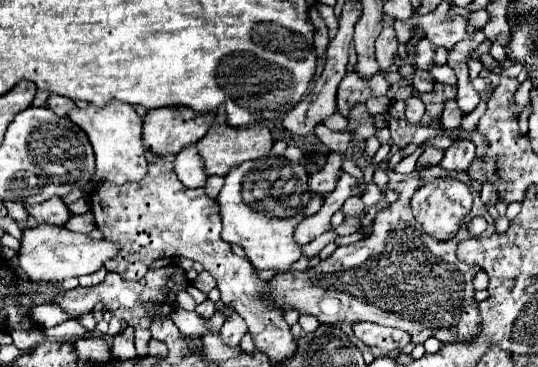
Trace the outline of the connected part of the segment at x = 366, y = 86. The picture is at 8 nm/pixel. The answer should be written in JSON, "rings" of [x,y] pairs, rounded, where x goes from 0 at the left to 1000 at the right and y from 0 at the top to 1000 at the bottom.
{"rings":[[[645,196],[626,245],[626,300],[630,311],[645,311],[656,283],[678,278],[686,262],[708,262],[719,245],[723,229],[708,202],[697,202],[697,213],[667,213],[660,196]]]}

